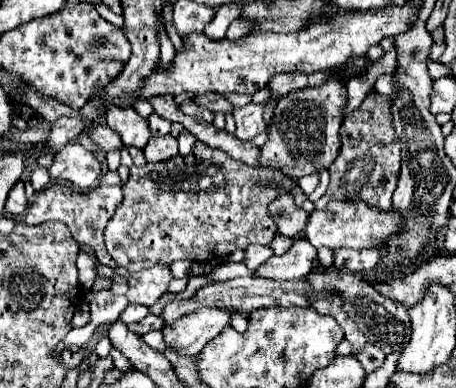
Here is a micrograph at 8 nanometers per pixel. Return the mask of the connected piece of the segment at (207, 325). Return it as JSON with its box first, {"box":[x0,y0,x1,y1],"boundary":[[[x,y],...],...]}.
{"box":[164,307,248,355],"boundary":[[[202,307],[164,327],[164,343],[184,355],[198,355],[208,341],[230,325],[232,313],[248,317],[248,313],[232,307]]]}

